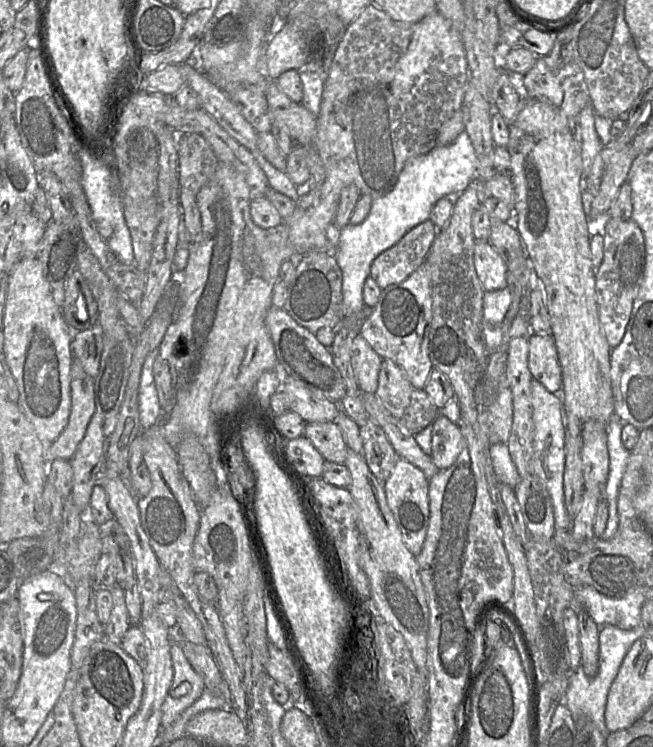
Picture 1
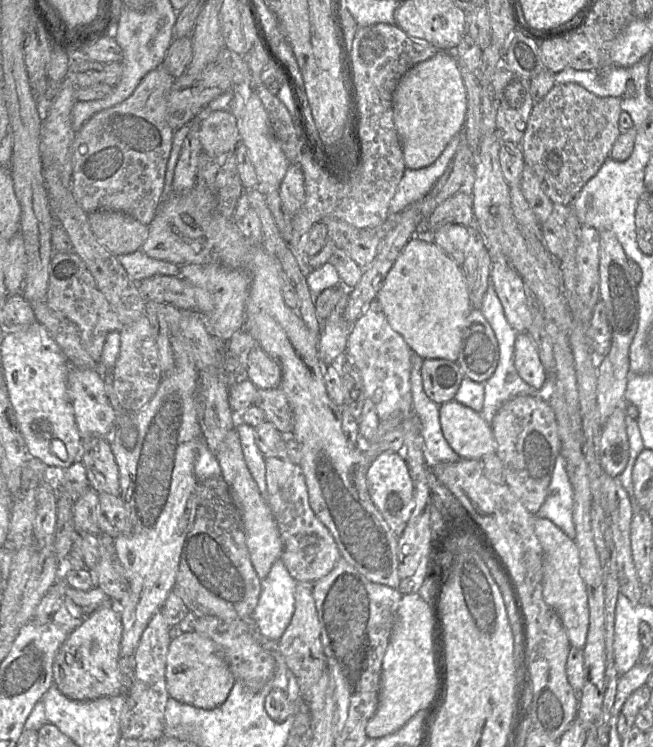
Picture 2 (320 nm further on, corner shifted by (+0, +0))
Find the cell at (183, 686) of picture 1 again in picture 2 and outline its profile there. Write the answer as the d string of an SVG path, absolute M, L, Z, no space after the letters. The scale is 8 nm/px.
M196 632L184 633L171 641L165 676L171 698L205 710L223 704L236 682L222 649L210 638Z

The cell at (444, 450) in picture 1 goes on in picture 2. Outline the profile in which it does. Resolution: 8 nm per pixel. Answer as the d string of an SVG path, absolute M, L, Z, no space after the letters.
M453 399L440 405L439 419L445 439L461 458L482 460L486 455L496 453L497 442L491 424L484 420L480 412Z

